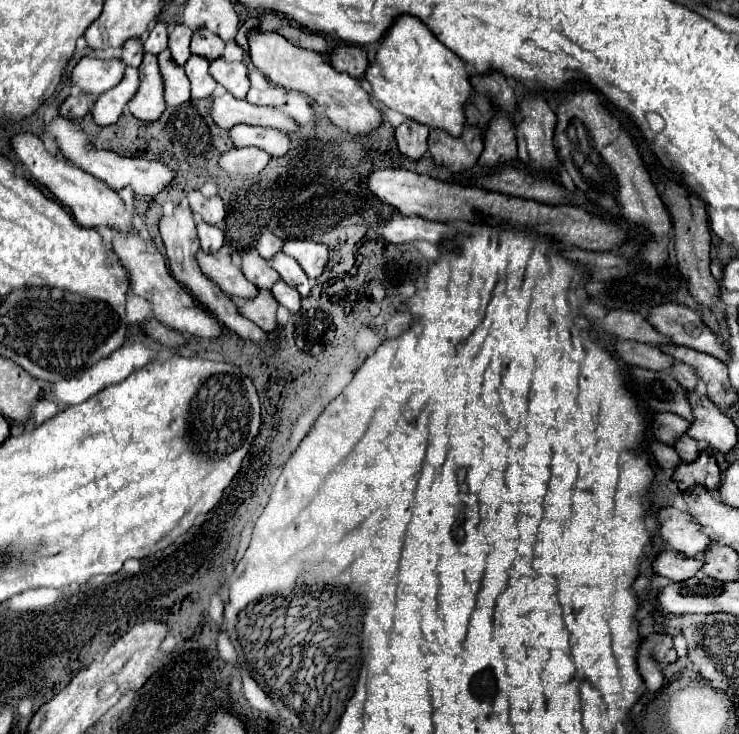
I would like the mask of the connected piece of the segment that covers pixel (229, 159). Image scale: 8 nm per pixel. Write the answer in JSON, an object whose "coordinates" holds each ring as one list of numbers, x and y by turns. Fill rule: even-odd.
{"coordinates":[[231,148,219,158,219,166,233,176,259,174,271,158,259,148]]}

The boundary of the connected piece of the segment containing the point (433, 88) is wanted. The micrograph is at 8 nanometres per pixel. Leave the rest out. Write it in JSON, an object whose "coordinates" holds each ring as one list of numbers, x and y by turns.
{"coordinates":[[399,16,395,24,389,28,385,38,379,44,377,50,377,60,369,64,365,72,365,80,371,84,371,94,377,102,385,104,387,108,403,114,405,118,417,120,419,124,425,124,429,128,439,128,445,130,447,134,459,138,465,126,465,104,471,98,471,72,467,70,467,64,453,54,449,48,445,48,429,28,417,20,415,16]]}

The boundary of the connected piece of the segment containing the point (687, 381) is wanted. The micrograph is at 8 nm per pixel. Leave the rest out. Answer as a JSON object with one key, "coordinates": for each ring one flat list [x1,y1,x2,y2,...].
{"coordinates":[[675,362,675,364,671,366,671,372,673,372,673,378,675,378,683,388,689,388,689,390,695,388,697,376,693,376,693,368,689,368,687,364]]}

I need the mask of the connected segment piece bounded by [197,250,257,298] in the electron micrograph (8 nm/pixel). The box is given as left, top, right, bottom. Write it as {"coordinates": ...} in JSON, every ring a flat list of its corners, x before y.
{"coordinates":[[203,250,197,252,197,264,201,268,201,272,205,272,205,276,209,280,213,280,223,292,235,296,235,298,249,298,257,294,257,286,249,284,249,280,245,280,243,272,233,264,229,254,205,254]]}

